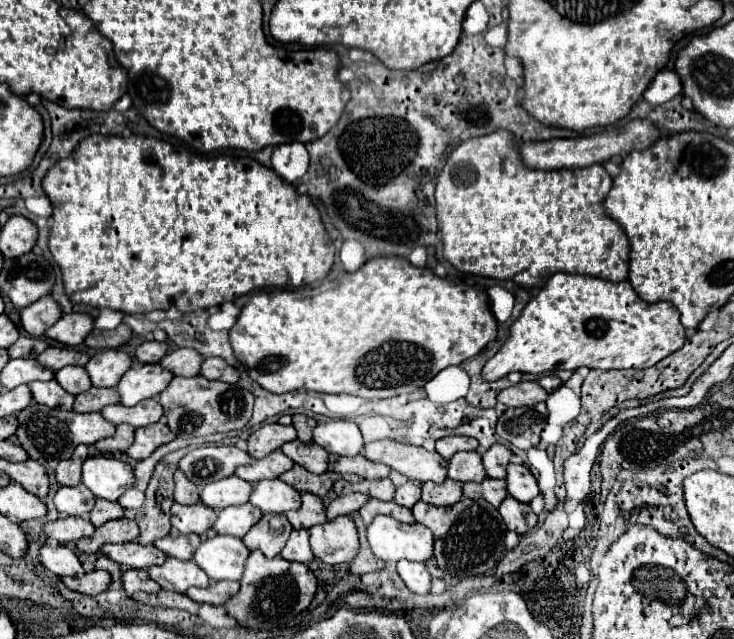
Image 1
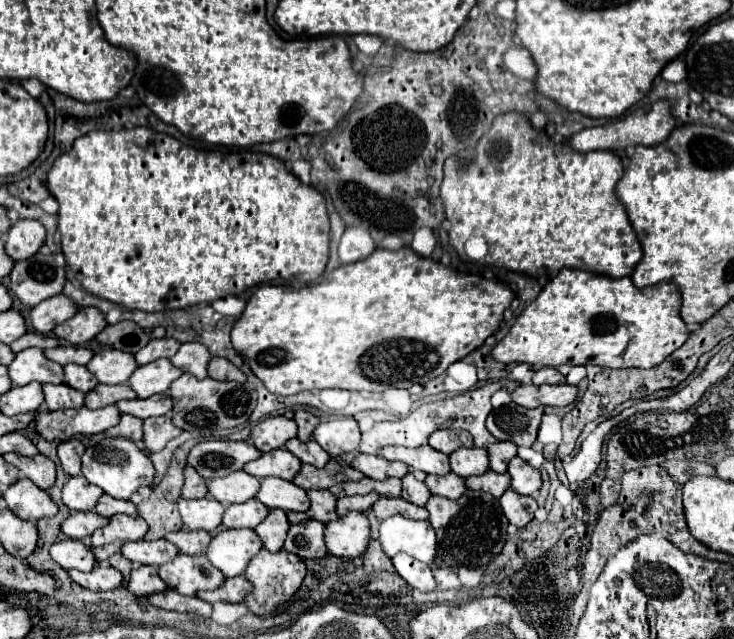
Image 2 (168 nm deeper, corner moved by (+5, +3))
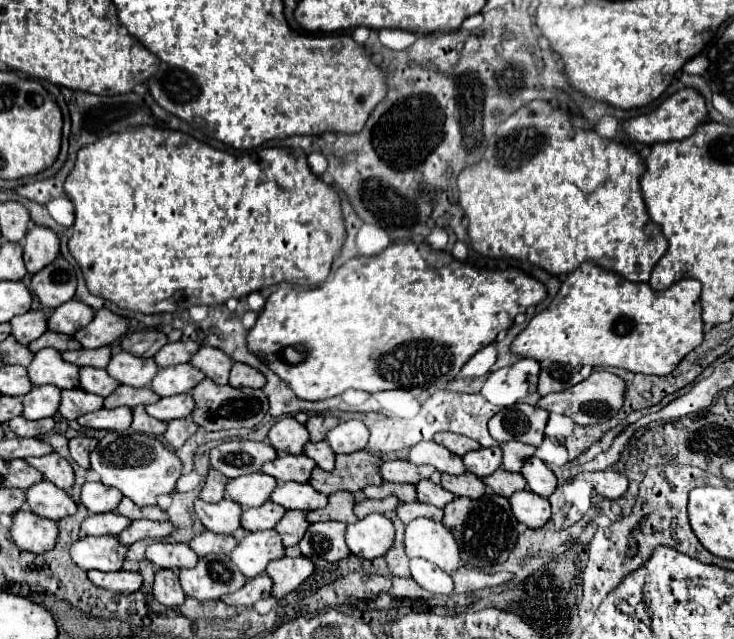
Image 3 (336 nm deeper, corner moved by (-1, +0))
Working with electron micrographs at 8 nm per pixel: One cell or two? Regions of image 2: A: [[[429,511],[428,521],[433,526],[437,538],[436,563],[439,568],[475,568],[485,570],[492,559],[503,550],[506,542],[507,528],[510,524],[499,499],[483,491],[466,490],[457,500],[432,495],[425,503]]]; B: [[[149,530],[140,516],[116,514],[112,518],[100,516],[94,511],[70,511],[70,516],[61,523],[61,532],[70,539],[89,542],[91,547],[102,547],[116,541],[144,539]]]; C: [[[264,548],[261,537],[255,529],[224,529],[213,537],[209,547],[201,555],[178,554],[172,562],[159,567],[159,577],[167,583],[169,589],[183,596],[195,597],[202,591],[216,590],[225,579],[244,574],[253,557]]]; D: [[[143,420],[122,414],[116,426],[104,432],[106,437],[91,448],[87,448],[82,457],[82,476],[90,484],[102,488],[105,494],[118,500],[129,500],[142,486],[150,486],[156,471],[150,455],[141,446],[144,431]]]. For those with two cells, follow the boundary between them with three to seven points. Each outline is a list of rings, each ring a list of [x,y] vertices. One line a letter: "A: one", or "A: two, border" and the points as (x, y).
A: one
B: two, border (110, 518), (105, 525), (98, 528), (90, 536), (89, 541)
C: two, border (204, 554), (215, 566), (226, 578)
D: two, border (106, 437), (127, 437), (140, 444)

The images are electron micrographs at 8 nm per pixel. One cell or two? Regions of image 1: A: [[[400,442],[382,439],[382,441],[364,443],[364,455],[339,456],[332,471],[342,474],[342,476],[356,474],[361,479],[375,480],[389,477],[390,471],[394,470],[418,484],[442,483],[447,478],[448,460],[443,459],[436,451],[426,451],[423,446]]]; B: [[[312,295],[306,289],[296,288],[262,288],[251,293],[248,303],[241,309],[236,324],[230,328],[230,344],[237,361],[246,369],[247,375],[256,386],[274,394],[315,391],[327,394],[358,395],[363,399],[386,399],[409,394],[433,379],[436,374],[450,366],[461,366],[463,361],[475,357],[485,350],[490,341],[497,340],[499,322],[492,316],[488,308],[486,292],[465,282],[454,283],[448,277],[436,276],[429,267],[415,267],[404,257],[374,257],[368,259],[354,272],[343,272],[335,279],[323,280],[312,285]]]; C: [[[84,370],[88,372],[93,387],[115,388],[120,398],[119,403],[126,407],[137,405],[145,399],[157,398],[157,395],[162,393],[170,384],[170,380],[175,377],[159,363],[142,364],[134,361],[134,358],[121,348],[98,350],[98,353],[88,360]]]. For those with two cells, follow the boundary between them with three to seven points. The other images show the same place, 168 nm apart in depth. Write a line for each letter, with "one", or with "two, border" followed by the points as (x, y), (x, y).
A: two, border (363, 456), (374, 462), (382, 462), (391, 469)
B: one
C: two, border (134, 361), (119, 378), (115, 387)

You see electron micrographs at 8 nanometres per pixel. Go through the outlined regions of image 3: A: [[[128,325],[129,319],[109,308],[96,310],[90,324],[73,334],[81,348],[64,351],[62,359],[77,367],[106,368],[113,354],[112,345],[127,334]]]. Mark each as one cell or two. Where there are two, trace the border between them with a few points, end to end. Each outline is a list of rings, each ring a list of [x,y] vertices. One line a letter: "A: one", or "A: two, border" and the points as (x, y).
A: two, border (111, 346), (96, 348), (81, 348)

